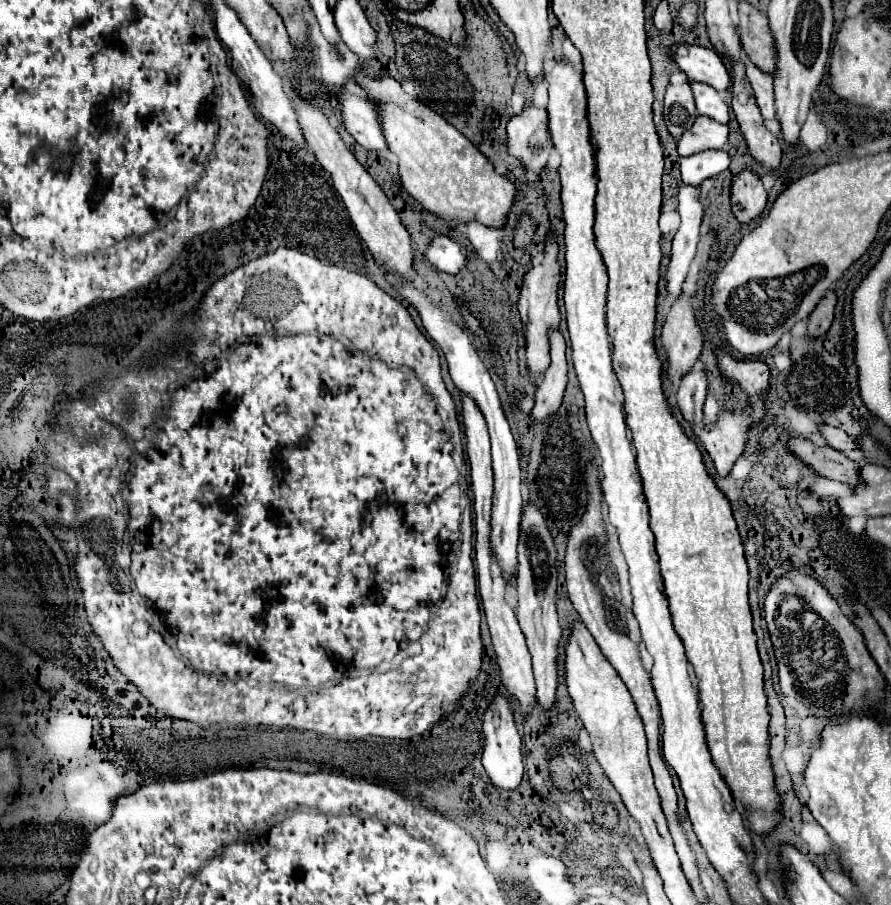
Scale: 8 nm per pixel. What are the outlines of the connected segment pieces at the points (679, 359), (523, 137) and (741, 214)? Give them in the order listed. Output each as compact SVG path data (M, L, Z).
M681 294L671 306L661 342L667 348L667 362L671 364L669 378L679 380L693 368L703 350L703 328L695 316L693 296Z
M531 102L507 124L509 152L523 162L527 172L539 174L547 164L551 152L551 136L547 122L547 110Z
M743 170L739 176L735 176L733 188L731 188L731 206L733 206L735 218L741 224L749 224L765 210L767 192L761 180L753 172Z

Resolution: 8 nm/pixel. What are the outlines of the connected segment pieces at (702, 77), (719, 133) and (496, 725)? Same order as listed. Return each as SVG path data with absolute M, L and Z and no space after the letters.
M677 44L671 48L671 52L673 52L673 58L679 64L679 68L693 82L705 82L717 90L731 88L731 82L733 82L731 74L715 50Z
M697 116L693 128L685 132L679 140L679 156L691 156L703 150L713 150L713 148L723 148L727 142L729 128L715 122L709 116Z
M497 696L483 718L483 734L485 734L485 748L483 748L483 768L491 782L501 790L517 790L523 778L523 758L521 758L521 736L517 732L513 712L509 708L507 698Z

